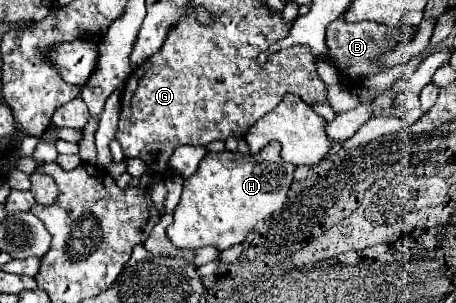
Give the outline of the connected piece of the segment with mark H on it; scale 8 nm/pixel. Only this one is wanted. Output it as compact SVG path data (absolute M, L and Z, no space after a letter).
M277 143L265 145L259 153L231 153L231 151L221 151L221 153L207 153L203 161L199 163L199 169L185 179L181 201L175 207L173 223L167 229L167 235L171 243L179 249L199 249L199 247L217 247L219 251L229 249L237 243L243 243L247 233L253 231L253 227L271 215L275 209L281 209L287 201L287 191L293 181L293 171L295 167L291 163L285 163L279 155Z

